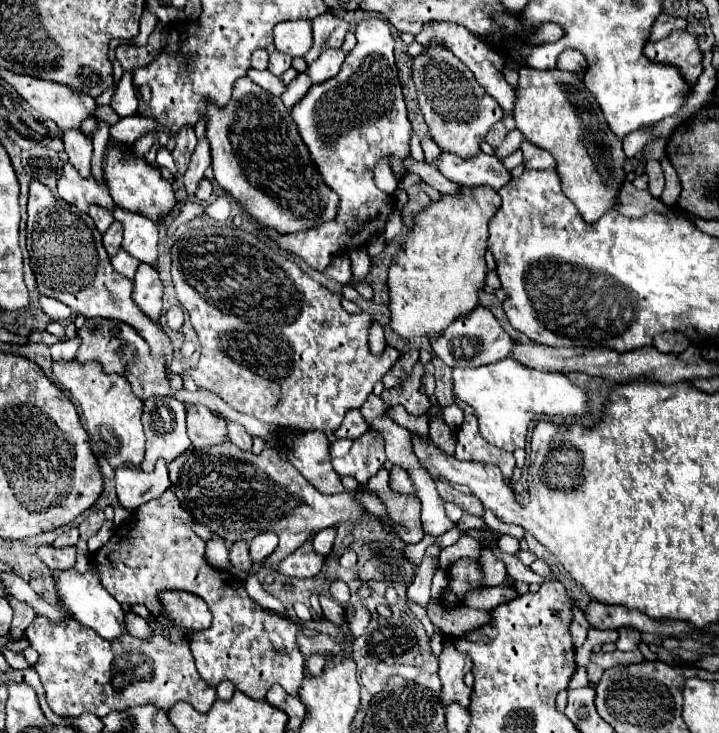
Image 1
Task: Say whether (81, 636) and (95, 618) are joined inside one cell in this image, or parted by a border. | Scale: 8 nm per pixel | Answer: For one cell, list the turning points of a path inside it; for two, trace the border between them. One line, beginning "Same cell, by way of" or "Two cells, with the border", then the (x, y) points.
Two cells, with the border (66, 614), (75, 619), (75, 621), (78, 621), (83, 627), (96, 631), (104, 640), (120, 640), (122, 636), (128, 634)

